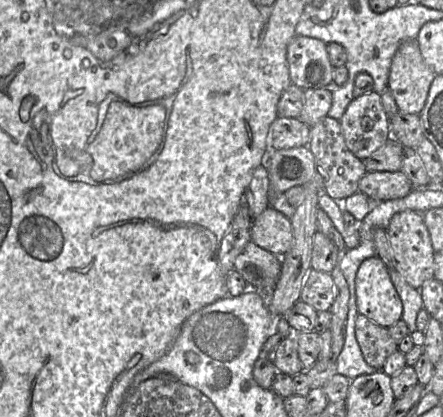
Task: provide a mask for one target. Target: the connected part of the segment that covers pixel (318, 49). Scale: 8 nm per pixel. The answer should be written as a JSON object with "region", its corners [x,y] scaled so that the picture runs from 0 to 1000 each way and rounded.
{"region":[[[664,86],[648,110],[646,146],[657,201],[684,218],[749,206],[754,163],[729,98]]]}

